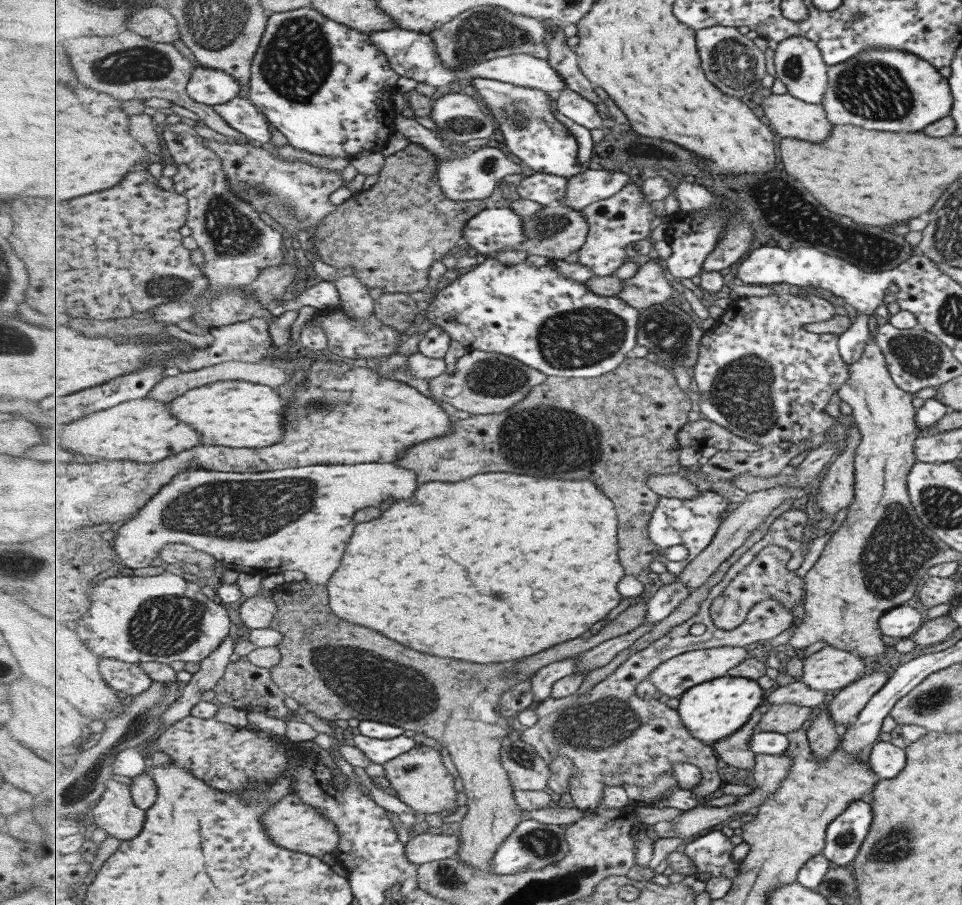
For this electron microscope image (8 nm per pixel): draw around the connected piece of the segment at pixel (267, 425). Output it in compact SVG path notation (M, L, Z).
M222 380L195 388L191 392L185 392L181 398L175 398L169 403L170 411L175 416L189 424L193 430L197 430L203 436L203 444L217 444L217 446L231 446L231 448L263 448L279 442L283 438L283 404L285 398L279 396L269 385L255 384L244 380Z

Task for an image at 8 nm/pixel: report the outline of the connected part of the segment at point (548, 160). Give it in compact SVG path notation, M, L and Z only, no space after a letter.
M470 78L470 83L495 117L506 146L525 166L535 169L537 173L566 177L577 176L581 172L581 165L577 163L579 142L575 134L571 134L571 130L555 118L553 95L541 89L488 78Z

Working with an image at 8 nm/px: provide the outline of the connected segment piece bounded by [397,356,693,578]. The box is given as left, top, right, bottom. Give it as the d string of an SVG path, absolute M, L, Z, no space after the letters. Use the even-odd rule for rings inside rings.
M629 356L615 371L594 377L593 379L548 375L544 383L533 388L533 392L525 398L525 401L517 403L514 407L508 408L506 412L499 413L498 415L474 415L467 419L457 420L454 423L454 431L448 434L448 436L440 436L440 438L433 438L424 443L417 444L417 446L412 446L411 450L397 462L397 466L415 470L421 476L421 482L429 483L433 482L433 480L454 483L489 472L512 472L513 474L541 476L541 478L561 478L561 480L592 480L616 504L618 516L621 520L619 528L619 536L621 536L621 562L625 564L626 574L633 574L643 578L646 576L649 566L655 562L660 554L663 554L663 549L658 544L655 544L649 536L648 528L651 520L653 520L653 512L656 511L662 497L649 486L649 478L652 474L677 473L680 467L679 452L682 449L682 446L678 442L678 434L689 422L689 412L691 410L693 408L691 408L691 400L689 400L687 392L677 384L677 377L669 368L647 360L647 357L636 358Z

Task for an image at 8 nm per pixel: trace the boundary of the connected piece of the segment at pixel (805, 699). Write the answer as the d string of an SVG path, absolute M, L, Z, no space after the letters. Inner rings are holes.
M795 680L787 686L774 690L770 695L764 697L762 708L766 709L766 703L777 704L797 704L799 706L817 706L825 698L824 691L813 690L802 680Z

